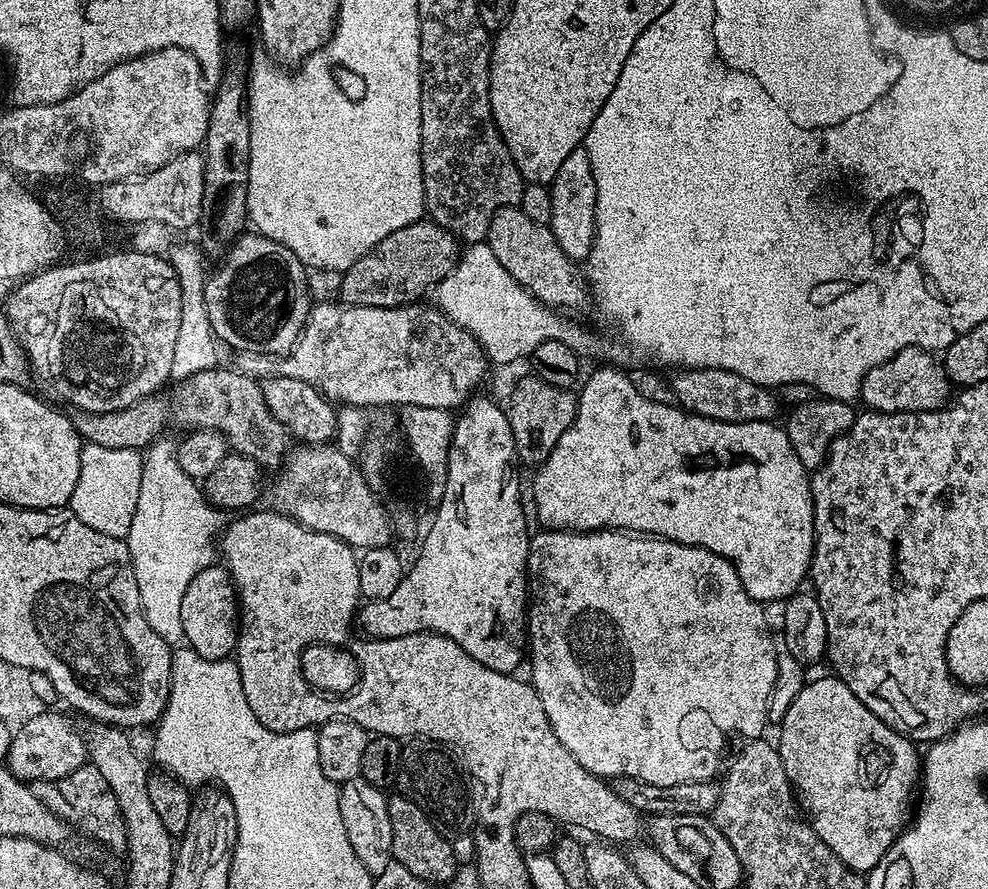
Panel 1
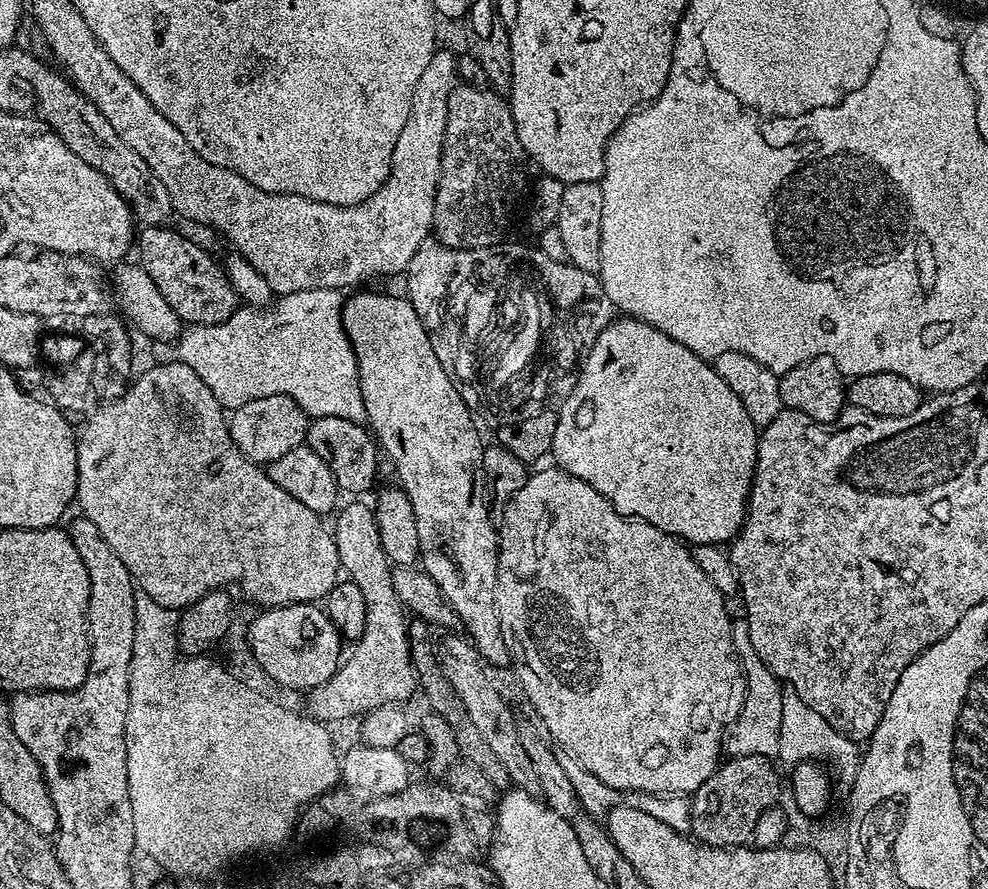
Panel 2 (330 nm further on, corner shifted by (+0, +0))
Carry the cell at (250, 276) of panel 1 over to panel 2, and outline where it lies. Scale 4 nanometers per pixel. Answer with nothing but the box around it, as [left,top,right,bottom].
[138,226,238,325]

